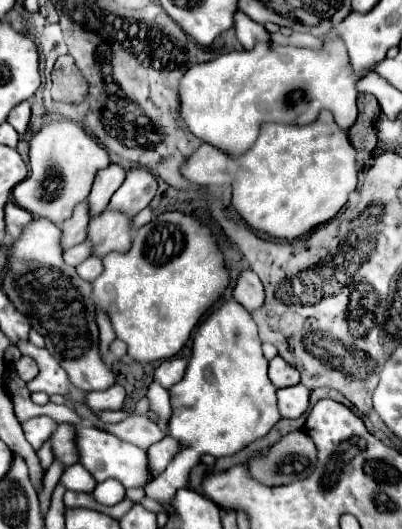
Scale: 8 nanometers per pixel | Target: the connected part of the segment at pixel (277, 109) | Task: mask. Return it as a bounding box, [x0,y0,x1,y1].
[179,39,357,157]

